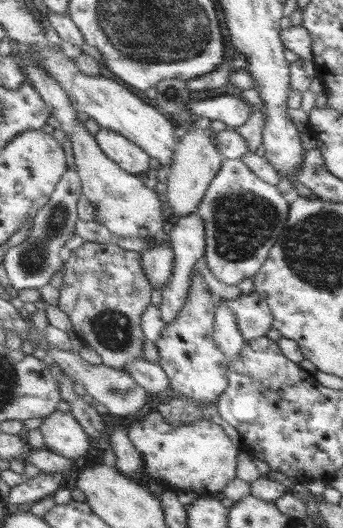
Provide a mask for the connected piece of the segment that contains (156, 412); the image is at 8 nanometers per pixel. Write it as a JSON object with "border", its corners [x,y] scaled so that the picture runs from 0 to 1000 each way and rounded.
{"border":[[[461,773],[446,775],[414,794],[397,794],[376,809],[376,824],[391,843],[420,860],[423,896],[449,909],[487,915],[501,928],[545,926],[598,941],[630,941],[673,911],[697,903],[697,862],[708,845],[694,845],[659,813],[624,797],[574,797],[551,805],[507,809],[496,805]]]}

